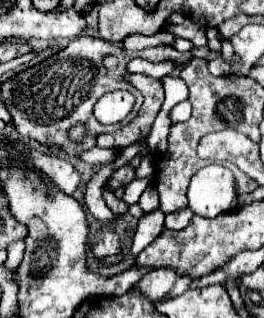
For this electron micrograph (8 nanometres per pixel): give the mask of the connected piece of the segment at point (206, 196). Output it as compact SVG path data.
M209 164L201 168L189 184L189 208L205 218L215 218L237 204L235 178L229 168Z

